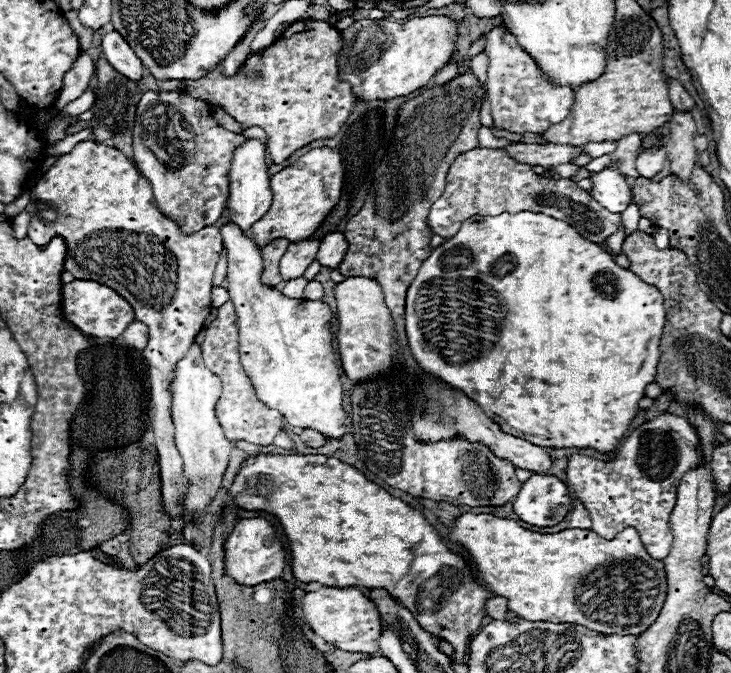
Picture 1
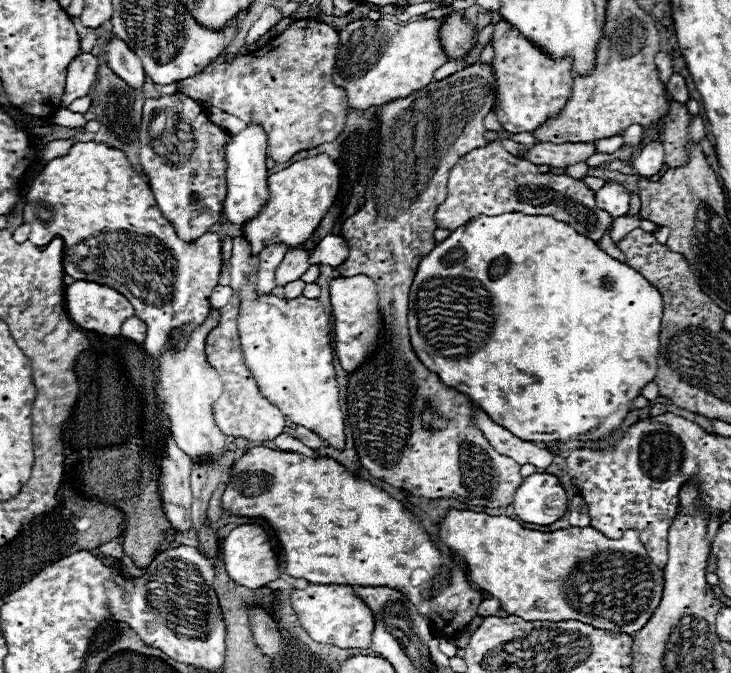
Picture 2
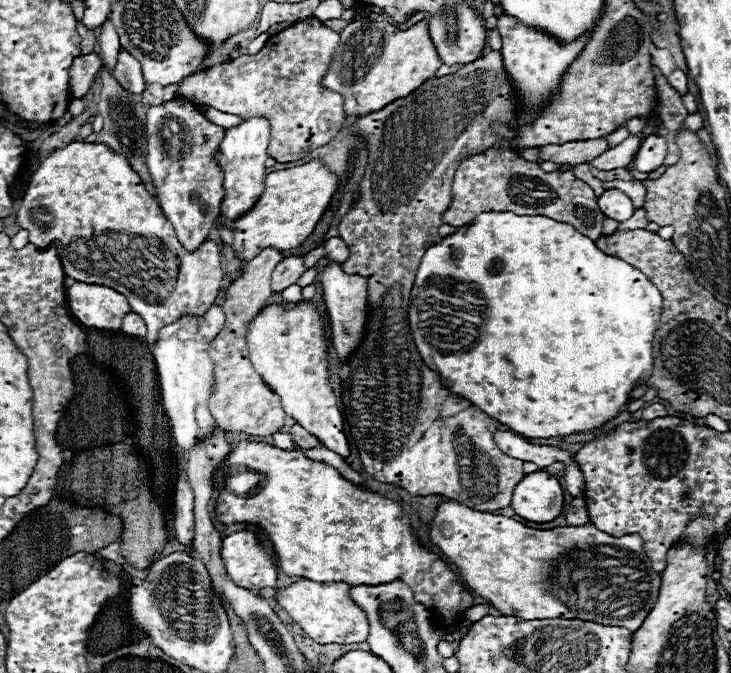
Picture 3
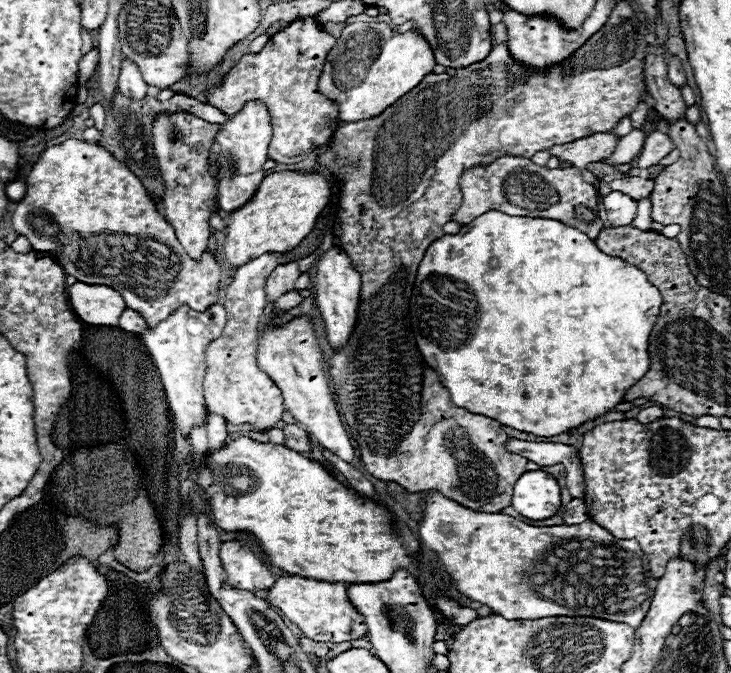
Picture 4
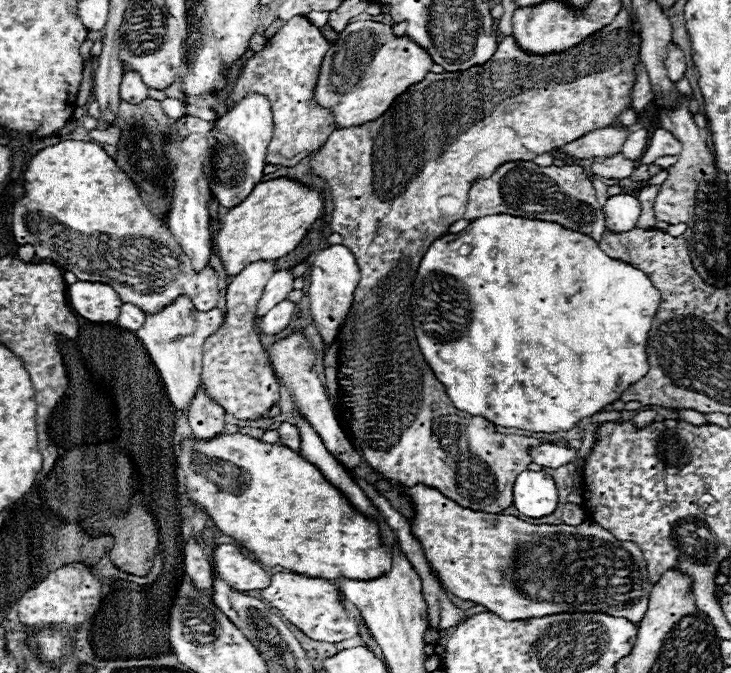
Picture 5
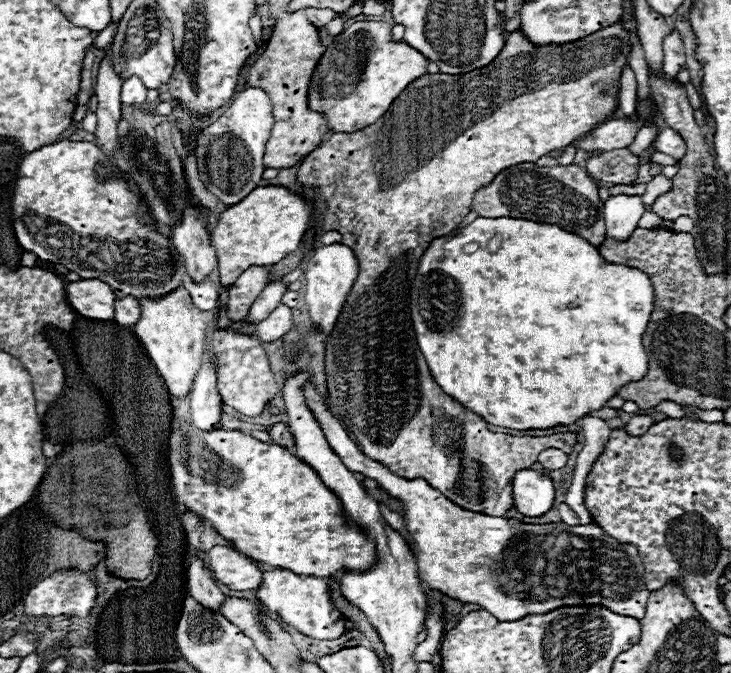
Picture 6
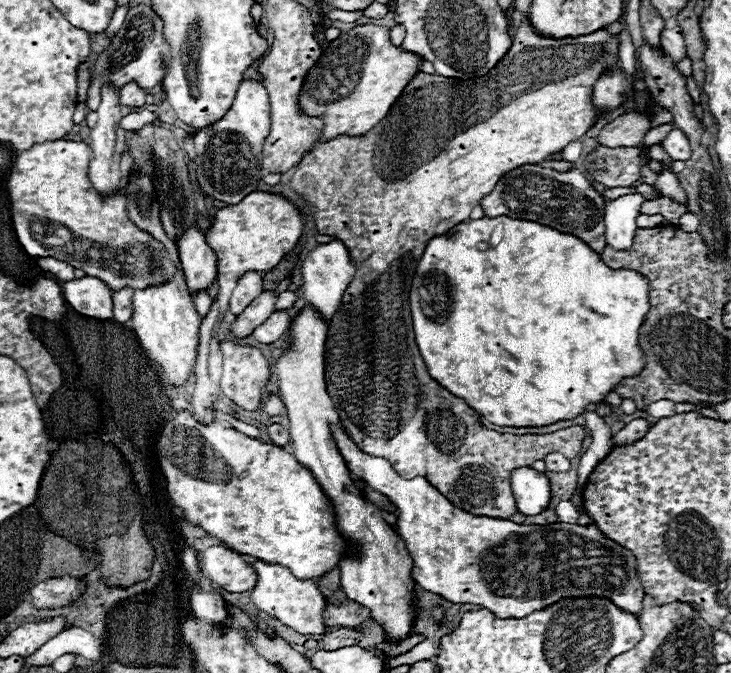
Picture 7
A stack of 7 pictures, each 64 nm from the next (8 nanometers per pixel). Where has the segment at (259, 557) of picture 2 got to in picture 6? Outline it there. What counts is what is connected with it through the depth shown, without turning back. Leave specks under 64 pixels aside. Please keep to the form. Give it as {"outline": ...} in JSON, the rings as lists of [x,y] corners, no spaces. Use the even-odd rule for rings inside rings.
{"outline":[[[214,546],[206,554],[208,570],[218,584],[230,590],[254,590],[262,582],[262,572],[242,552],[228,546]]]}

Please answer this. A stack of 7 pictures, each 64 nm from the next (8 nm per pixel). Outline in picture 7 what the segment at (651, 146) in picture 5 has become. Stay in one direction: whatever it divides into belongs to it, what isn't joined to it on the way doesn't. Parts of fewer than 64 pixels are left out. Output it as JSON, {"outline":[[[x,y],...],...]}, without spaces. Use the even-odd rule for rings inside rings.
{"outline":[[[678,128],[672,130],[664,140],[662,140],[662,148],[668,152],[668,156],[672,160],[688,160],[688,156],[692,154],[690,142],[686,140],[684,132],[680,132]]]}

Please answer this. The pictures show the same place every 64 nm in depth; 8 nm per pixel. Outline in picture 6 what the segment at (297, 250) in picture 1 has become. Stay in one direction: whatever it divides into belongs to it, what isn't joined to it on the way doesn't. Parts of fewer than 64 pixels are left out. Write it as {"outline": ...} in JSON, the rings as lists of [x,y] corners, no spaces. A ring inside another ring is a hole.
{"outline":[[[280,280],[268,284],[268,286],[264,288],[264,292],[254,300],[252,308],[248,310],[248,316],[246,316],[246,322],[244,322],[244,324],[250,326],[250,324],[258,324],[258,322],[262,322],[264,318],[268,318],[268,314],[280,304],[280,298],[282,298],[282,294],[284,294],[286,290],[288,290],[288,286],[282,284]]]}

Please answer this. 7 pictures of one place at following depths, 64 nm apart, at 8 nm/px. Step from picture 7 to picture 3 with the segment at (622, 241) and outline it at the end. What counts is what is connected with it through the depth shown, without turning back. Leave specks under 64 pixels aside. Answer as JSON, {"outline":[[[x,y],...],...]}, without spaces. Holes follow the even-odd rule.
{"outline":[[[606,190],[602,196],[598,196],[598,208],[616,222],[624,222],[634,214],[632,200],[620,190]]]}

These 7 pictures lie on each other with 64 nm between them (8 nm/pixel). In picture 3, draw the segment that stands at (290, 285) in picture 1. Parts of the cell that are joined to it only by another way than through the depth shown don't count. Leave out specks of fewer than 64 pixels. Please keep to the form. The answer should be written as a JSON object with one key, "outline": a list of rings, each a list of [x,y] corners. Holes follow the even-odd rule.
{"outline":[[[297,284],[288,286],[288,288],[282,292],[282,298],[284,298],[284,302],[288,302],[288,304],[296,304],[303,300],[302,288]]]}

